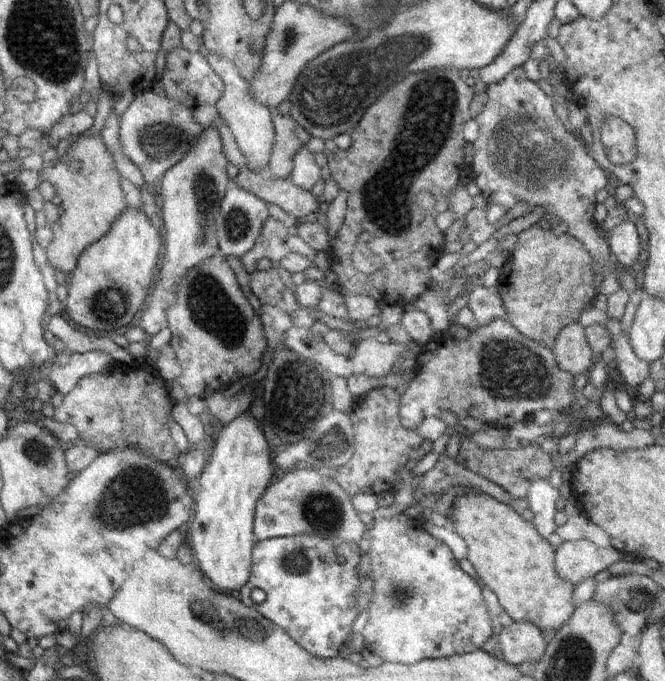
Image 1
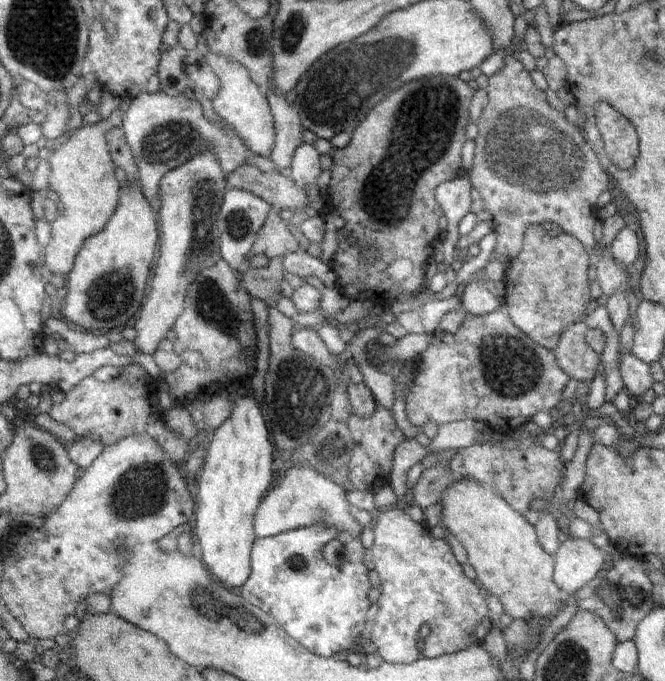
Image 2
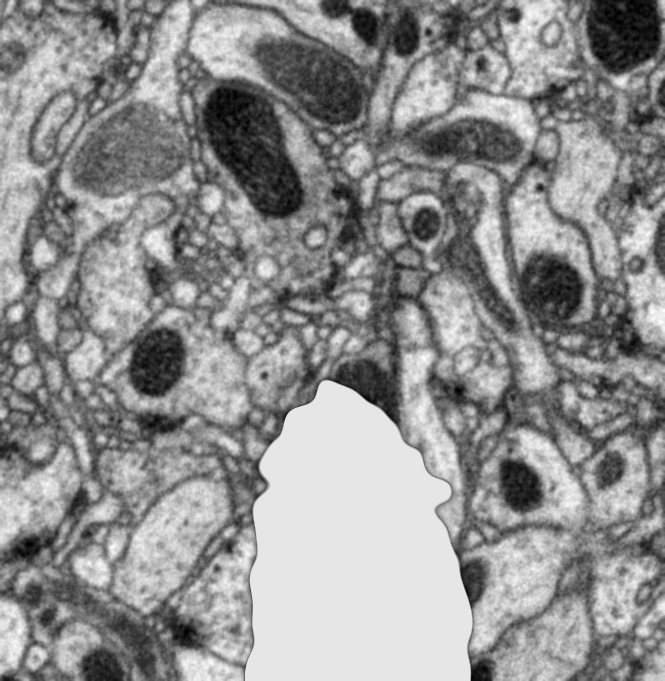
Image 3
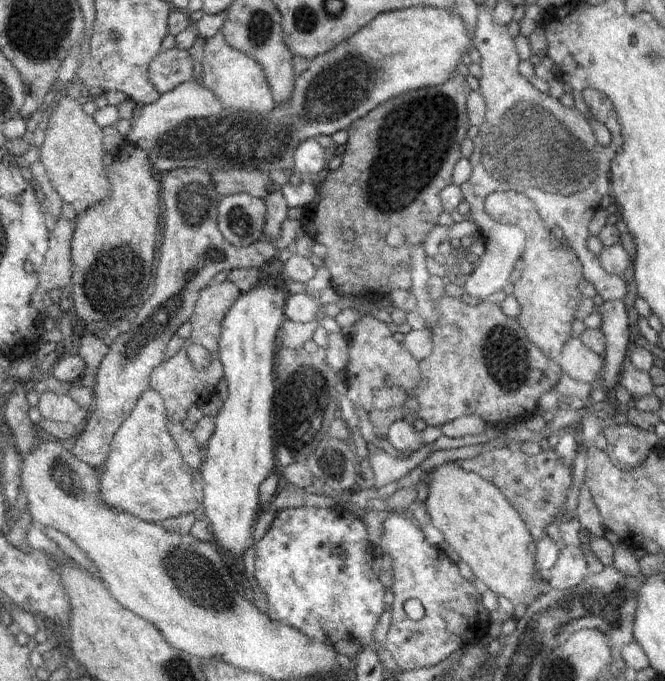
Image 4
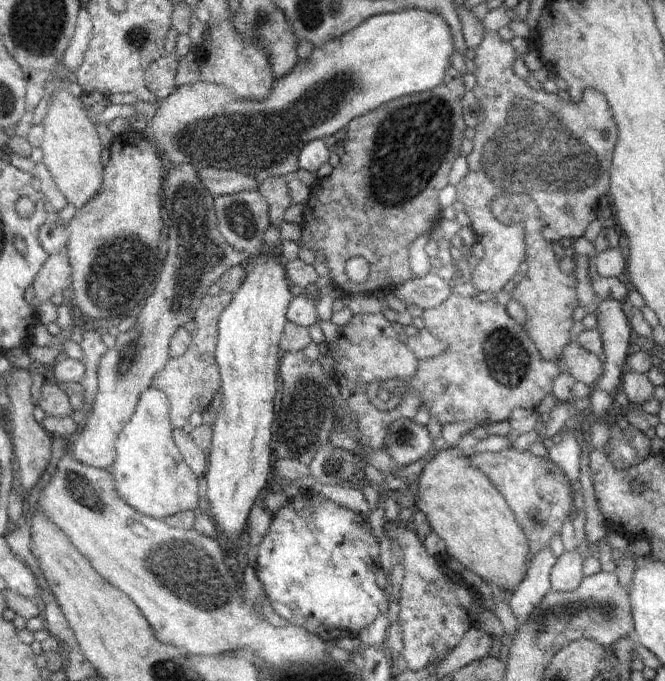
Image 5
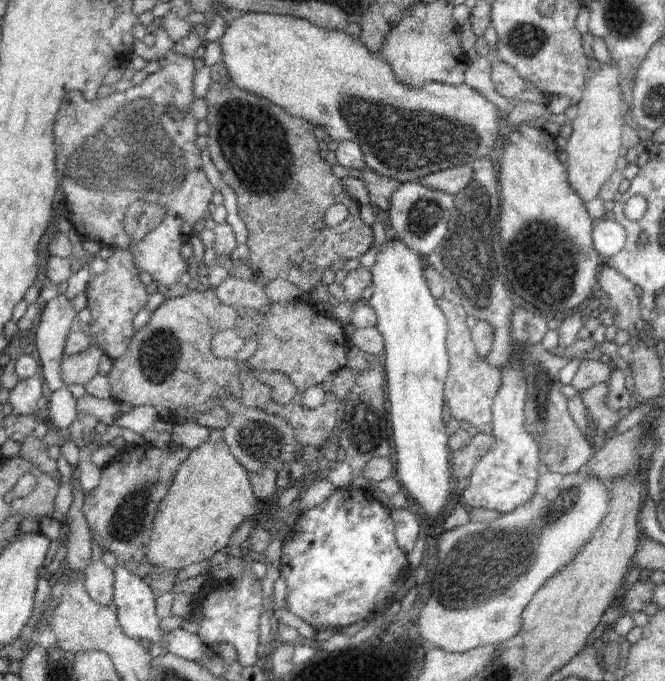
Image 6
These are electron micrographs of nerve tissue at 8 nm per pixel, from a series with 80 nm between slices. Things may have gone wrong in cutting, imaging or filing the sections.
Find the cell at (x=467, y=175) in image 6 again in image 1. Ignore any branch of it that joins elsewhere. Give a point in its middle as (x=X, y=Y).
(x=296, y=202)

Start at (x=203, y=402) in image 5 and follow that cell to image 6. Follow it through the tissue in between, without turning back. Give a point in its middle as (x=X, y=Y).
(x=464, y=394)

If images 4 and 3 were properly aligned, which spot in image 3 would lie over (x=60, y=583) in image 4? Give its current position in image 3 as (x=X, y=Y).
(x=604, y=583)

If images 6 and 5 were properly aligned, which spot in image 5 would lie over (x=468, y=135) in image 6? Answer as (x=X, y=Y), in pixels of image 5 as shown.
(x=196, y=135)

